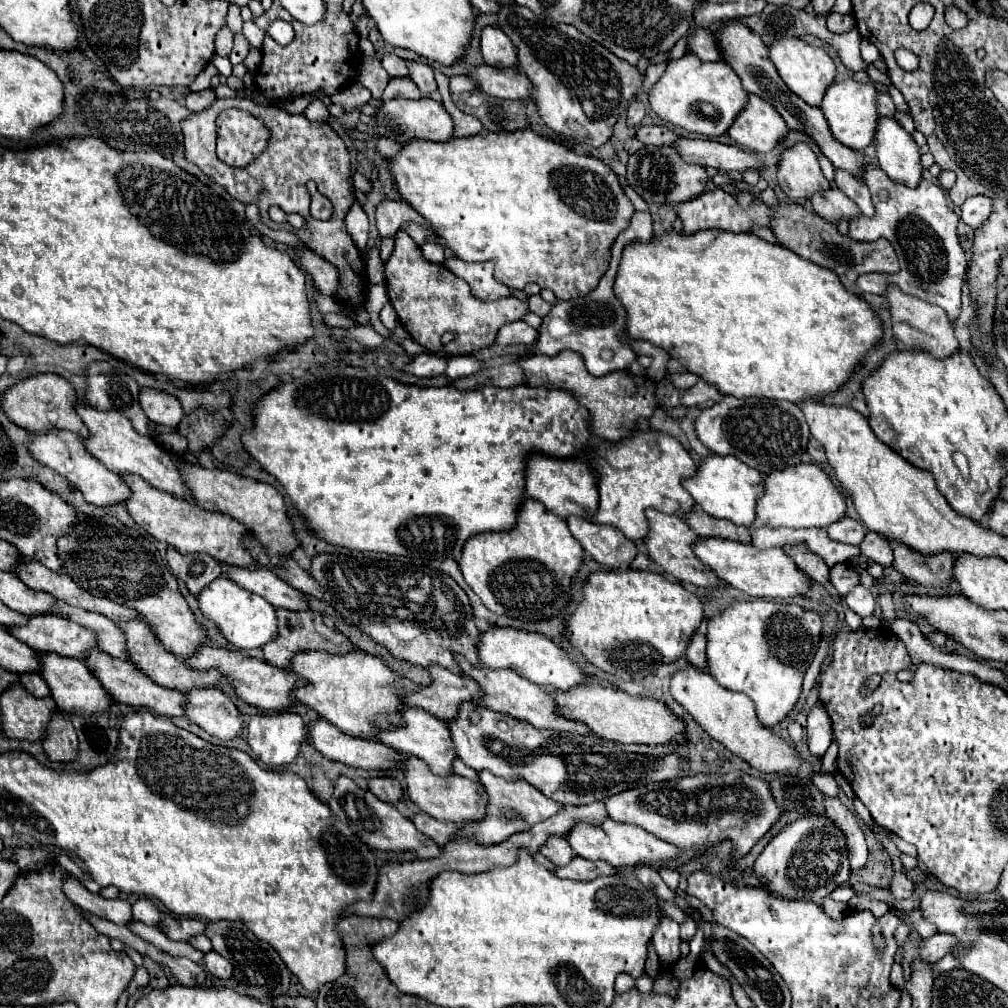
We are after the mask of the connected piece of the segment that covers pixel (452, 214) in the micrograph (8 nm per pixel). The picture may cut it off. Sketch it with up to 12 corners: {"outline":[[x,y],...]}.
{"outline":[[529,128],[409,142],[401,198],[499,282],[585,296],[635,212]]}

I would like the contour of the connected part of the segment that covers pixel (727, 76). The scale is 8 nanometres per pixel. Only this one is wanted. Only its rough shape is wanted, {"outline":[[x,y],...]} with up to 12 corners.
{"outline":[[669,62],[649,92],[661,120],[717,138],[747,106],[729,64]]}

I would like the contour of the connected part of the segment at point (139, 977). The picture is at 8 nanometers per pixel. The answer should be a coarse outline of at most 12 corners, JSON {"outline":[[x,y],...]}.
{"outline":[[137,968],[135,978],[129,984],[129,994],[149,984],[145,968]]}

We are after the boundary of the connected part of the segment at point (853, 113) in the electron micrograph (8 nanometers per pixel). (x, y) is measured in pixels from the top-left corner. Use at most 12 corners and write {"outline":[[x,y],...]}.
{"outline":[[833,82],[821,110],[833,136],[863,150],[875,140],[873,82]]}

